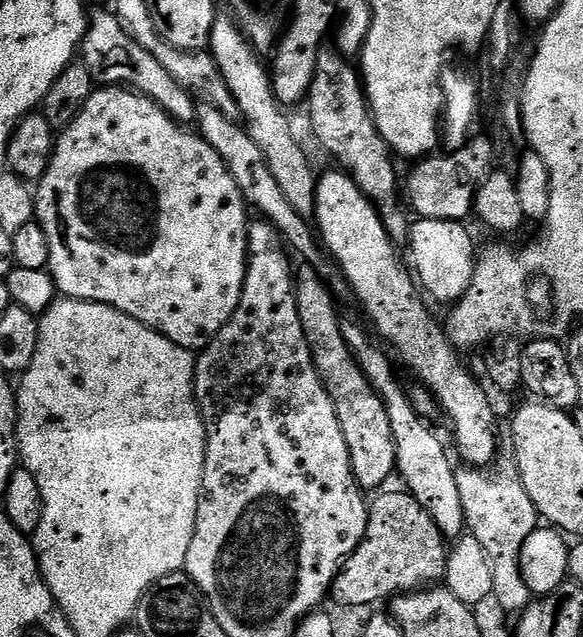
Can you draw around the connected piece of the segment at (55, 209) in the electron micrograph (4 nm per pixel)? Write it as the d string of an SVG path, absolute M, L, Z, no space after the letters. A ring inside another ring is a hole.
M102 86L91 94L88 104L76 116L68 129L57 135L54 159L45 177L36 184L34 213L36 221L44 228L50 244L49 272L59 291L67 298L79 298L81 302L99 302L132 316L145 326L151 326L180 348L201 352L210 341L232 320L242 305L242 293L246 284L246 263L250 256L250 223L246 198L242 195L232 172L224 160L202 135L187 128L181 122L167 116L150 98L136 94L121 86Z

